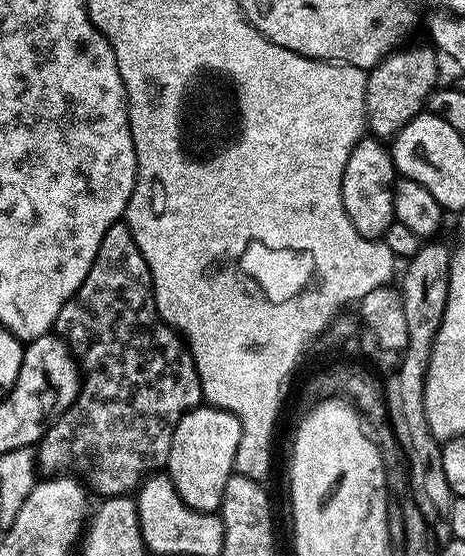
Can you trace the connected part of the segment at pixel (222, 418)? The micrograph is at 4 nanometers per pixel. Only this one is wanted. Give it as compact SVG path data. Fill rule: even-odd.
M194 407L177 422L171 441L167 474L173 480L173 488L188 507L211 512L220 508L227 481L235 473L233 462L239 449L240 436L239 421L222 407Z

